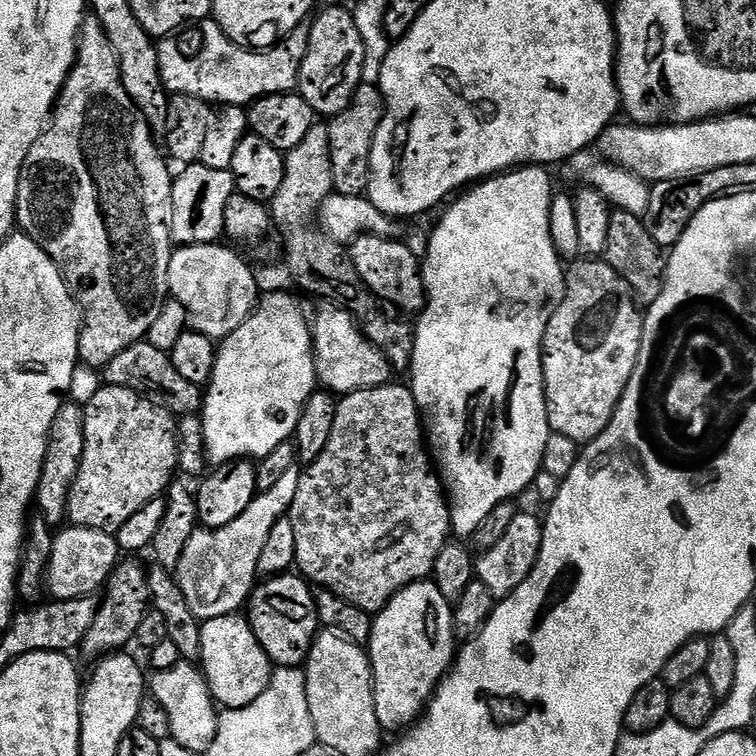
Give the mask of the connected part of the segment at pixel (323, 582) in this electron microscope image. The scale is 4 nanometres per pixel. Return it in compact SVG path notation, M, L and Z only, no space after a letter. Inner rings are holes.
M389 382L381 388L367 388L361 392L351 392L343 397L336 405L334 414L334 430L330 430L330 442L326 442L326 450L318 454L314 463L307 465L300 473L298 482L298 494L294 494L294 502L288 510L287 519L294 526L294 550L296 551L295 567L299 575L311 582L317 589L325 592L333 592L338 598L358 606L363 612L375 614L394 598L406 586L417 584L420 580L429 579L434 570L434 562L438 554L449 543L452 532L452 519L448 513L448 502L444 485L441 484L439 475L432 463L431 455L426 447L424 426L420 418L420 408L416 405L416 399L411 387L404 388L397 382Z

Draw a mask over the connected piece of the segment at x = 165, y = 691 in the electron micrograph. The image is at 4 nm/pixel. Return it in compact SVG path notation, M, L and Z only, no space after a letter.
M182 662L170 670L152 672L150 676L150 695L166 710L170 717L172 739L177 740L186 750L194 750L198 754L207 753L214 742L218 730L218 705L208 689L203 671L195 663Z

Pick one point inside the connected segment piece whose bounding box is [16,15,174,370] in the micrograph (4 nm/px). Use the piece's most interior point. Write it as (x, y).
(95, 192)

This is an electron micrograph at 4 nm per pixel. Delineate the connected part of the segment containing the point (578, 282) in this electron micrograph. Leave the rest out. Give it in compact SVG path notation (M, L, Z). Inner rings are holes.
M577 258L567 265L564 297L554 310L544 335L544 397L548 407L548 426L552 432L566 434L574 443L587 446L598 439L612 421L622 394L634 374L642 350L644 316L628 283L603 258Z

